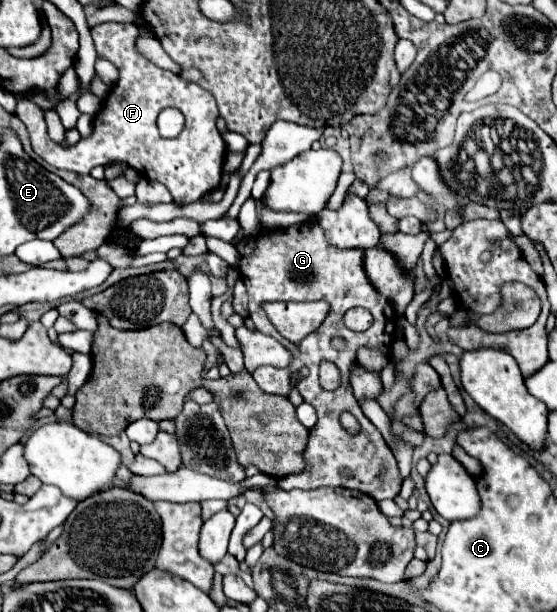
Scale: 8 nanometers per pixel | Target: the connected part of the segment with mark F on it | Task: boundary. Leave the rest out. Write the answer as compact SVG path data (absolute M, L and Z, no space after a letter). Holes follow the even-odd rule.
M101 23L91 29L97 55L111 61L119 69L119 81L105 99L101 113L93 121L93 133L81 139L73 147L61 147L51 141L47 125L43 123L43 111L33 101L25 99L17 103L17 117L25 123L31 135L33 151L57 169L75 171L87 175L97 165L125 163L139 171L143 177L163 183L175 203L189 205L199 201L205 193L219 187L227 145L215 127L217 103L213 95L183 81L179 75L165 71L135 51L135 39L139 27L131 23ZM163 107L177 107L185 115L185 127L175 139L165 139L157 131L157 115Z

